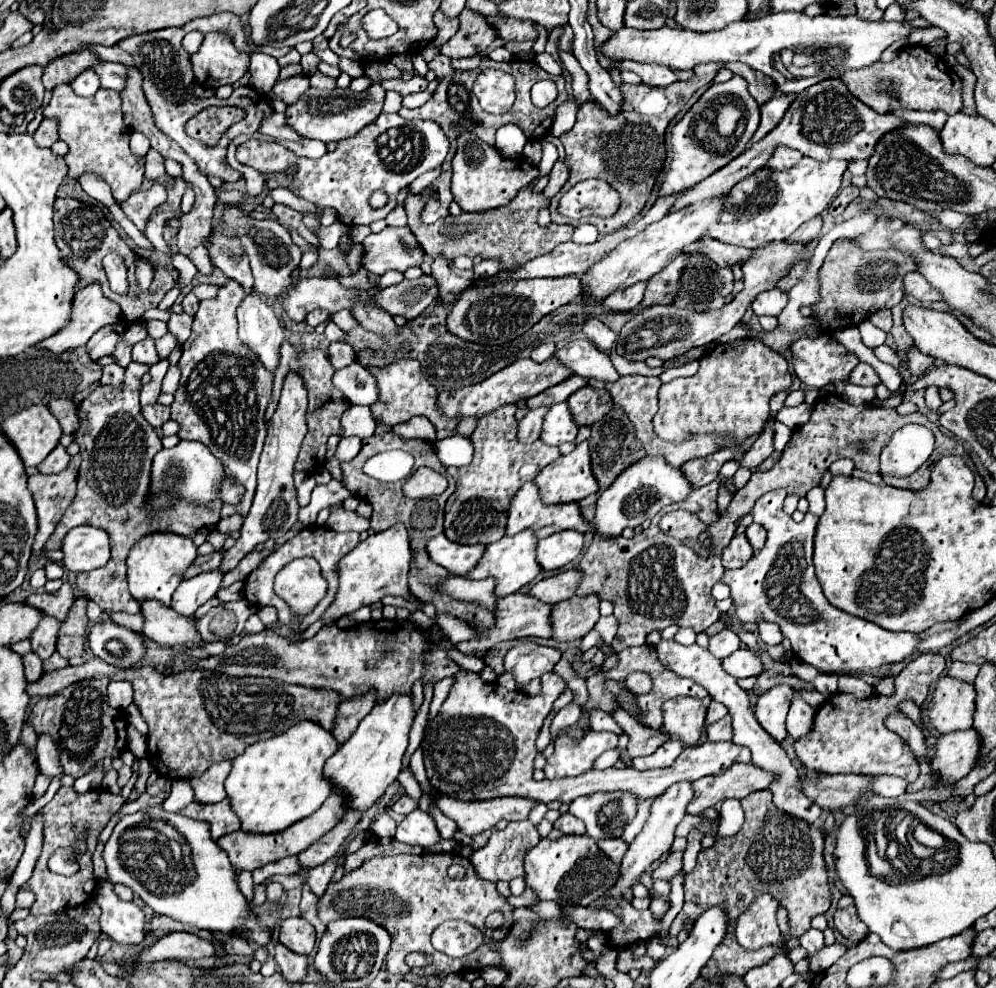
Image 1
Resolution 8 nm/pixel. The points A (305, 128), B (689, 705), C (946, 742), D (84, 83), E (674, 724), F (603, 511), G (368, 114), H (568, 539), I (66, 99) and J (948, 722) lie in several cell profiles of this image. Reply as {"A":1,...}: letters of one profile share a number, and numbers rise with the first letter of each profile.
{"A":1,"B":2,"C":3,"D":4,"E":2,"F":5,"G":1,"H":6,"I":7,"J":8}

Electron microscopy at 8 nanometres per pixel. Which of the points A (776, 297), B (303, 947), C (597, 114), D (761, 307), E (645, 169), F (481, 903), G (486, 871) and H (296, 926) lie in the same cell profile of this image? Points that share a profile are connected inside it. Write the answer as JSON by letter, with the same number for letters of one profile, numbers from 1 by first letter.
{"A":1,"B":2,"C":3,"D":1,"E":3,"F":4,"G":5,"H":2}

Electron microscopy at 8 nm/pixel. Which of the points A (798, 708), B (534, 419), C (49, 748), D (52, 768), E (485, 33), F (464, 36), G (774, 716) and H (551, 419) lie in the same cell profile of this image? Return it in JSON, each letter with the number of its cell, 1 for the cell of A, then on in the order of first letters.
{"A":1,"B":2,"C":3,"D":3,"E":4,"F":4,"G":5,"H":6}

